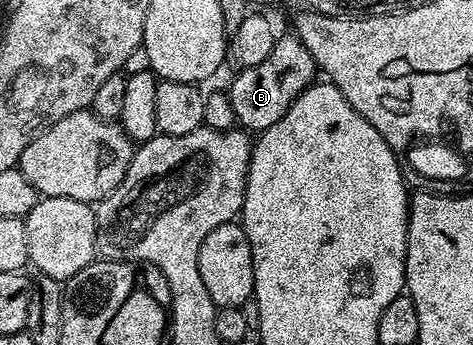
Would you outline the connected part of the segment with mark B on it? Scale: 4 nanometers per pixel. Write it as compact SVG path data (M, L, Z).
M296 35L279 36L275 40L272 51L268 51L268 59L252 69L238 71L234 82L228 86L234 120L243 130L261 131L272 127L290 109L299 95L309 85L315 84L316 66L308 47Z

